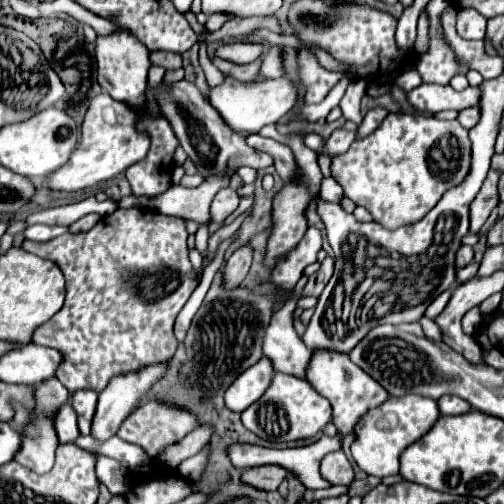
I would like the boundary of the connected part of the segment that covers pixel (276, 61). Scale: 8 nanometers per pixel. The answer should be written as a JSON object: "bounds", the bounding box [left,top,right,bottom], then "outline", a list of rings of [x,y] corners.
{"bounds":[260,47,282,79],"outline":[[[278,47],[270,49],[260,71],[262,71],[264,77],[270,77],[270,79],[276,79],[276,77],[282,75],[282,63],[280,63],[280,49]]]}

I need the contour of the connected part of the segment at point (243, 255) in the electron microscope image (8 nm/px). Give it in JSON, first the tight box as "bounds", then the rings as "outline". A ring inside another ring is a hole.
{"bounds":[224,243,252,285],"outline":[[[246,243],[244,247],[236,249],[232,253],[232,257],[228,259],[228,265],[224,269],[224,285],[240,285],[244,281],[244,277],[248,275],[248,269],[252,265],[252,245]]]}

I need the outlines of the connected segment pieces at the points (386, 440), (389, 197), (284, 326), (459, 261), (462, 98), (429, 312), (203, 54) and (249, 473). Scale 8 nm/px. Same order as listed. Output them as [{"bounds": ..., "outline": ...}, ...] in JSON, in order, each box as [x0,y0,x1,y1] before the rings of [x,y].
[{"bounds":[352,397,440,477],"outline":[[[390,397],[384,405],[372,409],[362,417],[356,425],[356,441],[352,443],[352,457],[358,467],[374,477],[388,477],[398,475],[400,471],[400,455],[406,447],[422,439],[432,425],[438,421],[440,411],[436,401],[430,397]]]},{"bounds":[332,113,470,229],"outline":[[[388,113],[382,125],[368,137],[354,141],[344,155],[332,159],[332,177],[342,185],[344,197],[356,205],[366,207],[374,221],[386,229],[412,225],[424,217],[444,195],[446,189],[458,185],[470,169],[470,141],[468,131],[458,121],[438,121],[434,117],[414,117],[406,113]]]},{"bounds":[264,297,312,379],"outline":[[[296,297],[288,301],[272,317],[264,337],[264,355],[270,357],[276,371],[304,379],[304,371],[308,369],[308,361],[312,359],[312,353],[292,327],[294,309],[296,309]]]},{"bounds":[456,245,474,269],"outline":[[[462,245],[462,247],[458,249],[458,253],[456,253],[456,265],[458,265],[458,269],[466,267],[472,259],[474,259],[474,251],[472,251],[472,247]]]},{"bounds":[408,85,478,113],"outline":[[[418,85],[416,89],[412,89],[408,95],[408,103],[418,109],[418,111],[428,111],[428,113],[436,113],[436,111],[444,111],[444,109],[466,109],[478,103],[478,89],[476,87],[468,87],[464,91],[454,91],[450,85]]]},{"bounds":[426,289,452,319],"outline":[[[448,289],[448,291],[444,291],[442,295],[438,295],[430,305],[428,305],[428,309],[426,309],[426,317],[430,317],[430,319],[436,319],[442,311],[444,311],[444,307],[446,307],[446,303],[448,303],[448,299],[452,297],[452,291]]]},{"bounds":[199,38,223,88],"outline":[[[201,38],[199,39],[199,62],[205,73],[209,86],[212,88],[221,85],[223,81],[222,73],[213,66],[213,63],[208,59],[207,45],[204,45]]]},{"bounds":[242,465,288,489],"outline":[[[260,465],[260,467],[252,467],[246,469],[242,473],[242,479],[258,489],[278,489],[278,485],[286,479],[288,471],[280,465]]]}]

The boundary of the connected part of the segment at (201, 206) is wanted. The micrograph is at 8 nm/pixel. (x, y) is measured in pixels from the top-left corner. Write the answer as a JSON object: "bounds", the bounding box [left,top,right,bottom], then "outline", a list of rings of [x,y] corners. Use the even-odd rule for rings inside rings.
{"bounds":[150,175,230,223],"outline":[[[230,175],[226,179],[206,179],[206,183],[194,189],[172,185],[164,195],[158,195],[150,201],[150,209],[172,217],[192,219],[196,223],[210,223],[210,201],[214,199],[218,189],[228,187],[228,181]]]}

